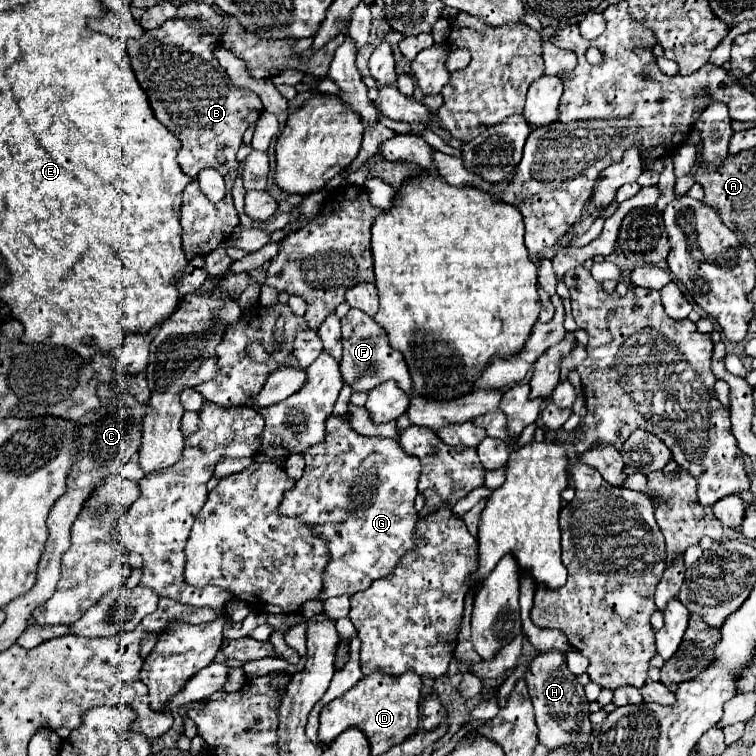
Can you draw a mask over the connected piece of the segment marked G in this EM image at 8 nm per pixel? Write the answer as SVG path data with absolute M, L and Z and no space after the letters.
M347 416L327 420L325 442L307 450L303 478L295 482L295 486L285 494L281 506L277 508L283 516L301 518L301 522L311 526L313 534L323 538L329 546L331 558L323 574L323 588L319 594L321 602L333 596L353 596L355 592L367 590L373 580L391 574L399 558L415 546L415 524L419 514L415 512L413 504L417 496L419 472L419 460L405 454L405 450L395 444L395 440L361 436L351 428Z

